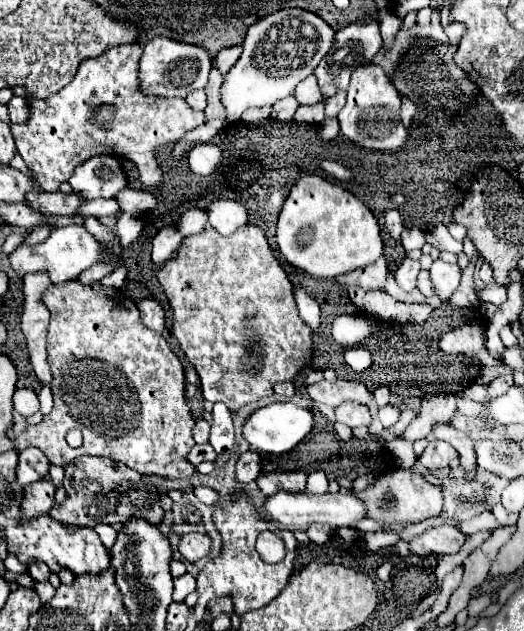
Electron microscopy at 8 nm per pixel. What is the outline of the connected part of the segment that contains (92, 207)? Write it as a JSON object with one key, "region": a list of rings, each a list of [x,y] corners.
{"region":[[[97,198],[97,200],[85,202],[75,216],[89,216],[89,214],[93,214],[93,216],[101,218],[101,216],[105,216],[105,214],[115,214],[115,212],[119,212],[117,200],[113,200],[113,198],[109,198],[109,200]]]}

